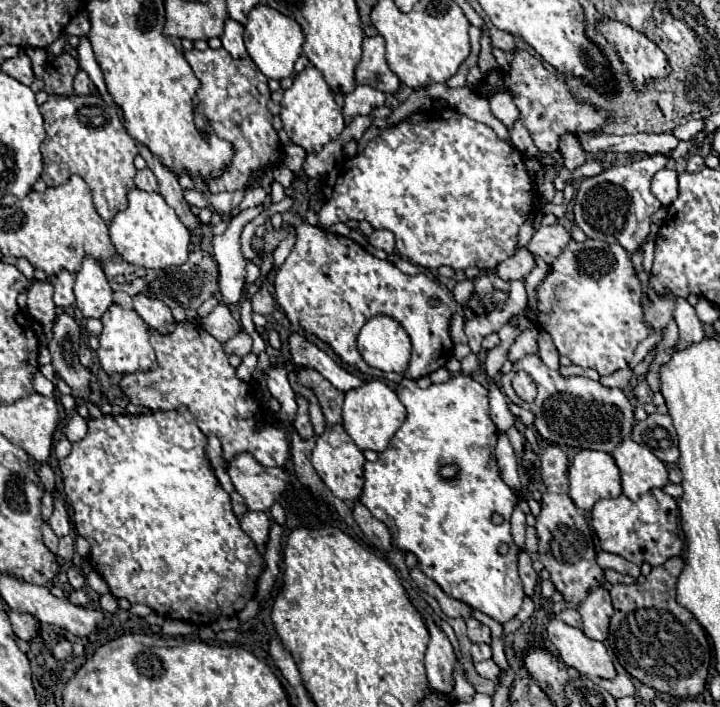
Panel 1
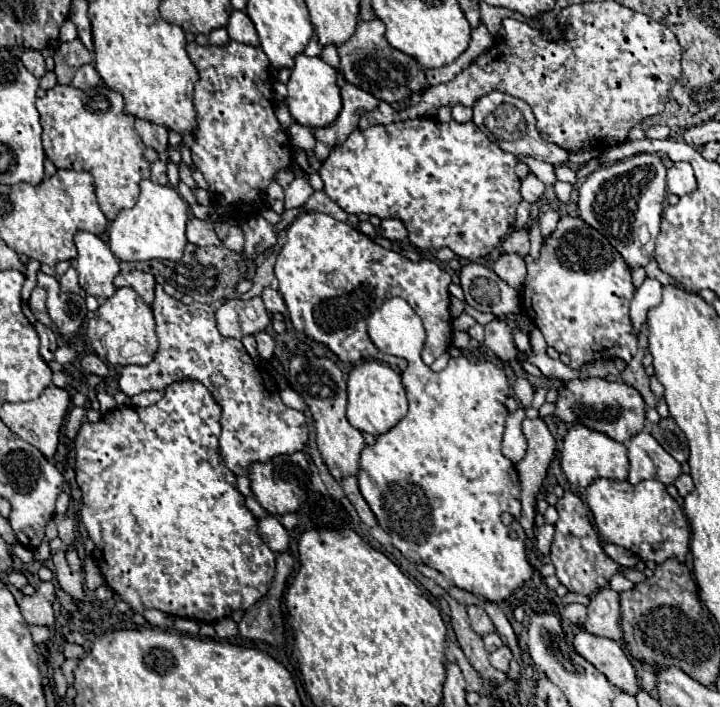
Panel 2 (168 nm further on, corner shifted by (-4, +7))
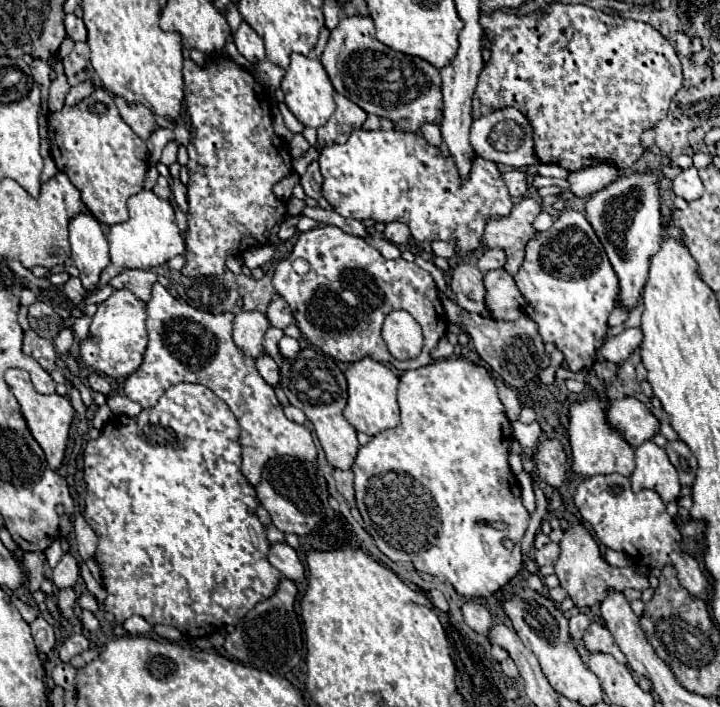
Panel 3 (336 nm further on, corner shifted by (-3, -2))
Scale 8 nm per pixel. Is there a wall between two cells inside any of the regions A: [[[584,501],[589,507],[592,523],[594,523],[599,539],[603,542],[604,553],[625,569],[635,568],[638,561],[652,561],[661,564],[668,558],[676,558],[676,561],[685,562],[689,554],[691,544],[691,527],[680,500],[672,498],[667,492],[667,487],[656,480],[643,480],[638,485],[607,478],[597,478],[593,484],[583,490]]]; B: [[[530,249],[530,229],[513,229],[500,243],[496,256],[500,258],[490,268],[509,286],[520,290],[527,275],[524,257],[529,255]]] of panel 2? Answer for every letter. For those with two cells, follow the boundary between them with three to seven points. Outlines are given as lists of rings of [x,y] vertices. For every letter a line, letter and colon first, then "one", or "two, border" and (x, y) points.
A: two, border (603, 543), (610, 542), (621, 545), (629, 549), (639, 560)
B: two, border (498, 254), (501, 252), (513, 252), (519, 253), (523, 257)

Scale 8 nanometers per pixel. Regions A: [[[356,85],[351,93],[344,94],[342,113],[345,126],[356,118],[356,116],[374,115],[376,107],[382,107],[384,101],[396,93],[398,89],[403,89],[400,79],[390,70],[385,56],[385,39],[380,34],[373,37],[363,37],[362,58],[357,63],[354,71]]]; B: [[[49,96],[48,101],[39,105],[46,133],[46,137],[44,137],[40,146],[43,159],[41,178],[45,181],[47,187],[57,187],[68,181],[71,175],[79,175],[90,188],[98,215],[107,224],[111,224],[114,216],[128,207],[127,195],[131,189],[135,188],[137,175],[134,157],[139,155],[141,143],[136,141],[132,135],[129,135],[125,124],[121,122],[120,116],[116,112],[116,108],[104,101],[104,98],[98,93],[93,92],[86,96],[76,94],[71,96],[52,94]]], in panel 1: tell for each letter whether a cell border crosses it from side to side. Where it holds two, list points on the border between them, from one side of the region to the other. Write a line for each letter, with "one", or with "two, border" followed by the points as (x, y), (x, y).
A: two, border (356, 84), (369, 84), (388, 96)
B: one

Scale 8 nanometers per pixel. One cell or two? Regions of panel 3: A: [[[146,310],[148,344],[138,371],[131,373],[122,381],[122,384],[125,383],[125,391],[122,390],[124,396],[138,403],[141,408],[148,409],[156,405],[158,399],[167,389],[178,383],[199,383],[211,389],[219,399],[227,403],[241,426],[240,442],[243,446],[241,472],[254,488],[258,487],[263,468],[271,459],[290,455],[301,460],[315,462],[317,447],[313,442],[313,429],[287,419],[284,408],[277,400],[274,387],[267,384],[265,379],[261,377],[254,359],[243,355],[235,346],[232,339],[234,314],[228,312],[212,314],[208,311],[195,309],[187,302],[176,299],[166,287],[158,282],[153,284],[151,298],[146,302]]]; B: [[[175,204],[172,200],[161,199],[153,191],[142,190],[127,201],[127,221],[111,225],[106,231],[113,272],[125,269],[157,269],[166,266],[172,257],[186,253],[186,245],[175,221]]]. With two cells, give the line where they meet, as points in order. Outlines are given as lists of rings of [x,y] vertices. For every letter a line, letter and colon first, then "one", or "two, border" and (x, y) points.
A: one
B: one

